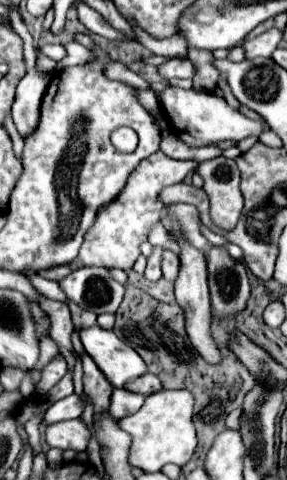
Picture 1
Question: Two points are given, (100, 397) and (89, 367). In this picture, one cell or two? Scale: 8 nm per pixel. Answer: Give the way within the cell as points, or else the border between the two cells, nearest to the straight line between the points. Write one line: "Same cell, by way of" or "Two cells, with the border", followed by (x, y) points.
Same cell, by way of (96, 393)

